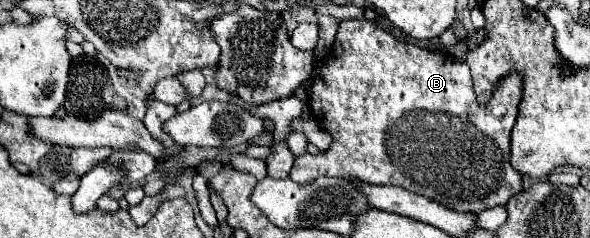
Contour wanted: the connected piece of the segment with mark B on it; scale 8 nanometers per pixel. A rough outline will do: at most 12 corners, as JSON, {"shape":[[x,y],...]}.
{"shape":[[344,19],[310,85],[290,179],[478,213],[522,191],[524,75]]}

